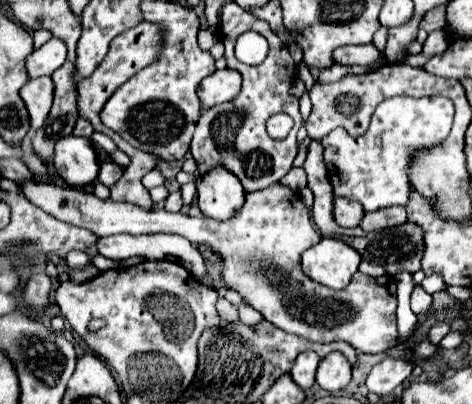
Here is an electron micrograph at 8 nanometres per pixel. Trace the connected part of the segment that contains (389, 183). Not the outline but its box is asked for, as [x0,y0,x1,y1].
[322,98,454,212]

